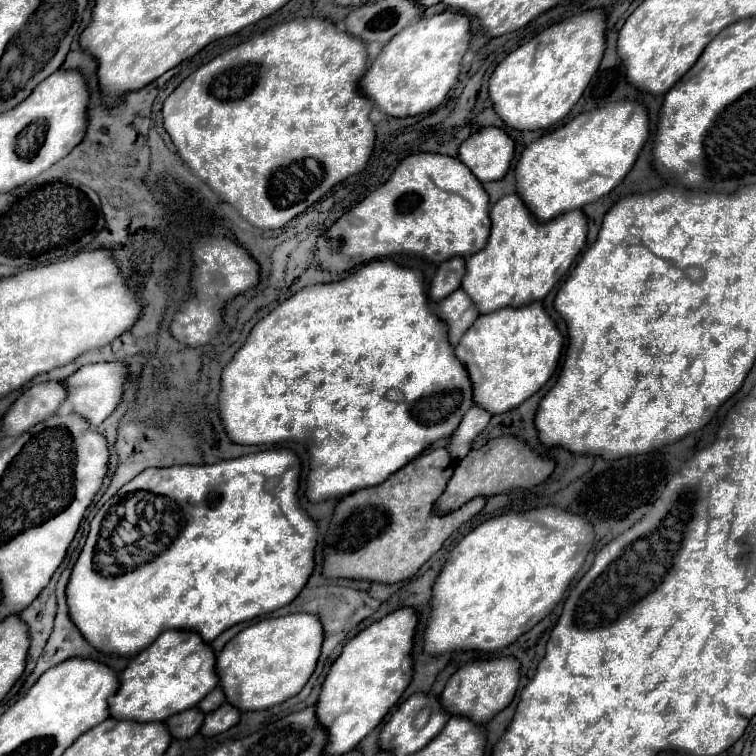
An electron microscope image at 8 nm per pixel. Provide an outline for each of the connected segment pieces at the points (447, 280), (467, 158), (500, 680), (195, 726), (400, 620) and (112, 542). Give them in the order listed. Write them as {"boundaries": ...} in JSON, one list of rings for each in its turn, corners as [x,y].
{"boundaries":[[[[452,257],[452,259],[440,263],[440,267],[430,283],[430,301],[438,303],[444,297],[448,297],[452,291],[456,291],[462,283],[464,275],[466,275],[466,259],[464,257]]],[[[484,127],[460,147],[460,161],[482,181],[502,179],[514,157],[514,139],[500,127]]],[[[480,657],[468,661],[448,679],[440,699],[444,711],[448,711],[450,715],[466,715],[474,723],[486,723],[514,699],[518,683],[520,683],[520,661],[516,657],[498,657],[498,659]]],[[[192,707],[192,709],[186,709],[182,713],[172,715],[166,721],[166,725],[168,725],[174,739],[188,739],[188,737],[194,737],[200,731],[200,725],[204,723],[204,717],[206,715],[198,707]]],[[[400,607],[362,629],[344,645],[342,655],[334,661],[318,697],[316,713],[320,713],[320,721],[328,725],[330,733],[328,755],[340,755],[354,749],[398,703],[414,675],[412,651],[416,629],[418,611],[414,607]]],[[[268,449],[260,453],[250,453],[238,459],[220,461],[216,465],[178,465],[168,469],[146,469],[130,483],[126,483],[114,499],[108,499],[96,513],[90,523],[90,533],[84,543],[84,549],[74,565],[74,571],[68,581],[68,607],[72,613],[72,621],[80,625],[80,631],[96,645],[96,649],[104,653],[116,653],[122,657],[134,657],[166,629],[192,629],[202,635],[206,643],[214,641],[224,629],[250,621],[254,617],[272,613],[288,603],[304,589],[312,571],[314,571],[314,549],[318,541],[318,525],[316,521],[300,507],[298,487],[300,487],[302,461],[292,449]]]]}

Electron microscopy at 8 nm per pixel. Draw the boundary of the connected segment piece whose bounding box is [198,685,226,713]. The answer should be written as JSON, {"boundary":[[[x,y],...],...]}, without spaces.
{"boundary":[[[218,685],[214,691],[210,691],[210,693],[208,693],[200,703],[198,703],[198,707],[200,707],[204,713],[210,713],[210,711],[218,709],[224,701],[226,701],[226,695],[224,695],[222,687]]]}

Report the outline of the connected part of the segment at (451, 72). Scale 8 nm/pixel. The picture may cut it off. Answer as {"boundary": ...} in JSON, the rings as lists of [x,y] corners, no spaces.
{"boundary":[[[444,11],[408,25],[400,35],[392,37],[384,45],[360,79],[358,89],[364,97],[374,101],[382,113],[392,117],[412,117],[422,111],[430,111],[438,107],[450,91],[460,69],[460,59],[468,49],[468,39],[468,17],[454,11]]]}

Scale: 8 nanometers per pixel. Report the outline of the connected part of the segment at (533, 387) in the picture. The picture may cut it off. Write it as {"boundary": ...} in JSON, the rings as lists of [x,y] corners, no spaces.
{"boundary":[[[532,301],[522,307],[504,307],[480,315],[464,333],[454,353],[466,361],[464,365],[476,385],[476,403],[498,415],[524,403],[554,375],[562,347],[564,337],[554,319],[546,313],[542,301]]]}

